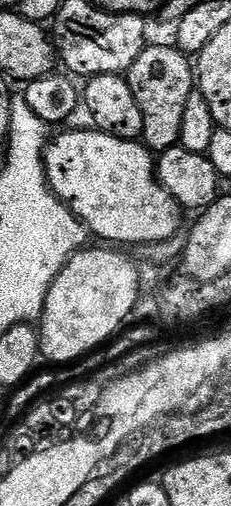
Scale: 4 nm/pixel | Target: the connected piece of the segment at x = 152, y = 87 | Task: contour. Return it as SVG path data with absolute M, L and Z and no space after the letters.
M149 44L134 59L127 71L130 91L134 91L134 99L138 99L138 107L142 110L144 124L143 144L153 154L159 155L168 149L175 149L180 144L182 135L182 115L186 112L186 99L194 92L194 65L189 54L175 44Z

